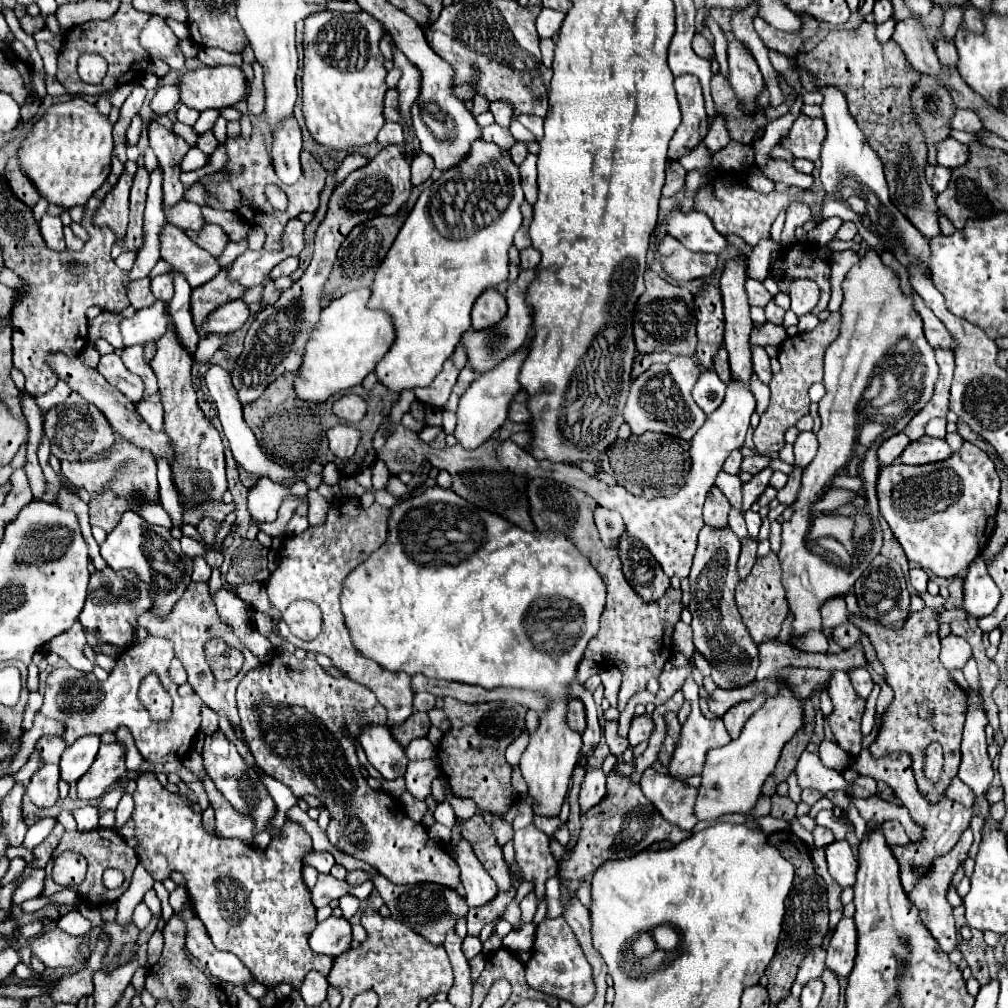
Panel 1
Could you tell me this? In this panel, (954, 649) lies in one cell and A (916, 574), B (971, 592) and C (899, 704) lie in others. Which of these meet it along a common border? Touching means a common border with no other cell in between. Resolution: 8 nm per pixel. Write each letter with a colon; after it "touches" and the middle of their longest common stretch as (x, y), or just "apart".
A: apart
B: apart
C: touches (939, 658)

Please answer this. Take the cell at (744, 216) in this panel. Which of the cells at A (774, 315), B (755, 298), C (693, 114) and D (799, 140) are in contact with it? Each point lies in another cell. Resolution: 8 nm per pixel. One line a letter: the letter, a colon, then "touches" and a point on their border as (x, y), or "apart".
A: apart
B: apart
C: apart
D: apart

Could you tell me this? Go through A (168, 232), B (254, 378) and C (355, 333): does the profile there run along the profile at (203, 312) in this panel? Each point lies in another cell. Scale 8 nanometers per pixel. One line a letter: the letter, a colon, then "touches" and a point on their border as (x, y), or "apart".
A: touches (209, 280)
B: apart
C: apart

